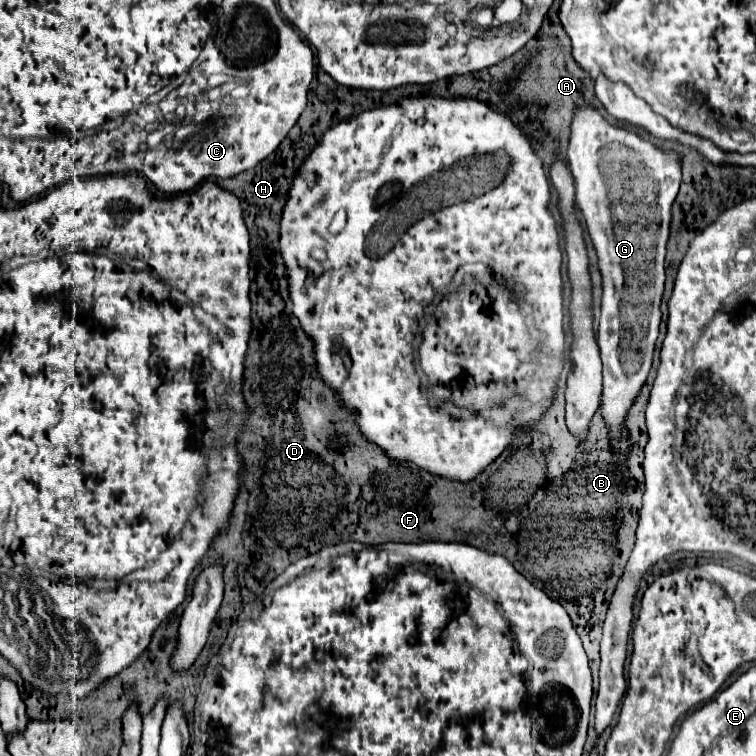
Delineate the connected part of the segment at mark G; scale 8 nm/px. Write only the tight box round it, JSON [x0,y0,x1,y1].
[569,106,681,452]

